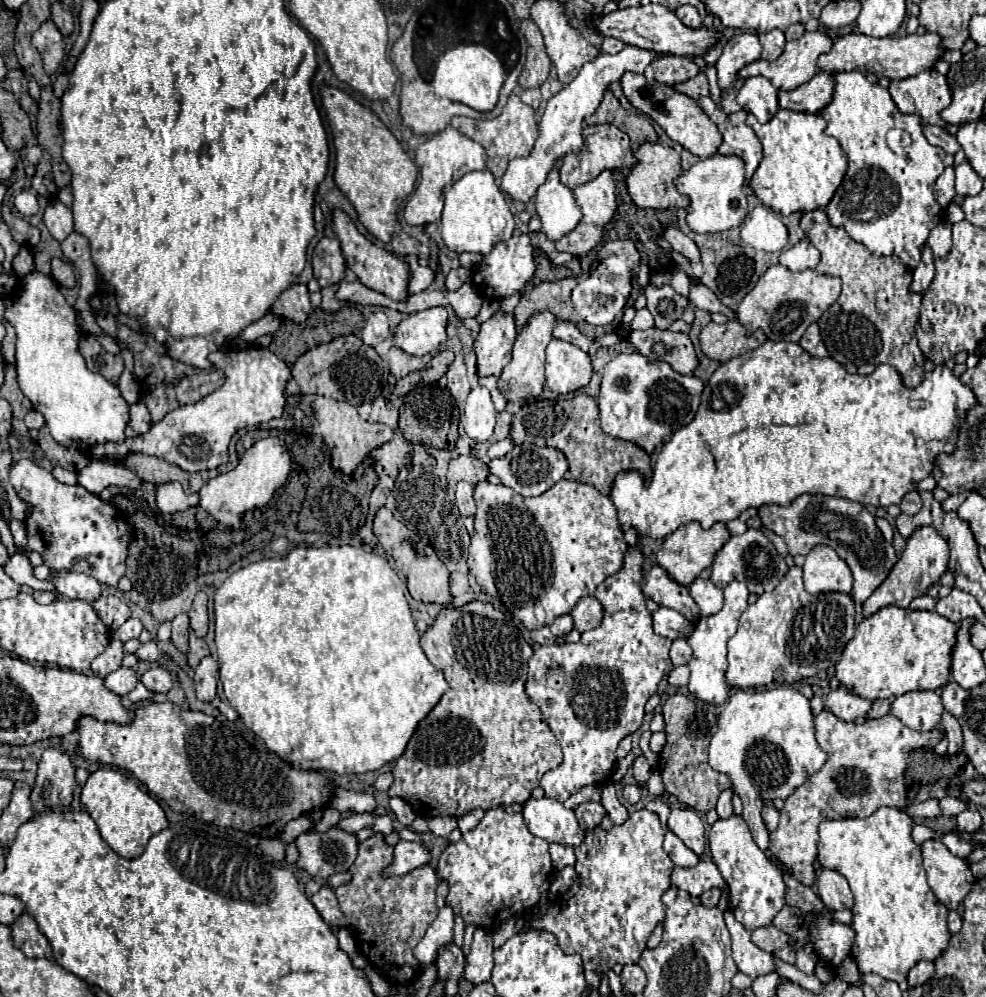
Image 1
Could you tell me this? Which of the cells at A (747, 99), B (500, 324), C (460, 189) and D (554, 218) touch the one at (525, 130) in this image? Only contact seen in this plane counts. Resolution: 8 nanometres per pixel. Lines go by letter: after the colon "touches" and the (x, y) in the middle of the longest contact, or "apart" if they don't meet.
A: apart
B: apart
C: touches (490, 171)
D: apart

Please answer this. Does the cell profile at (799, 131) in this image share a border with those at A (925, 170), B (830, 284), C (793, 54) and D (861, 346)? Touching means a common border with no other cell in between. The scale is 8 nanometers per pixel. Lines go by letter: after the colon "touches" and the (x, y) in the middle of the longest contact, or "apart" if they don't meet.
A: touches (837, 139)
B: apart
C: apart
D: touches (813, 209)

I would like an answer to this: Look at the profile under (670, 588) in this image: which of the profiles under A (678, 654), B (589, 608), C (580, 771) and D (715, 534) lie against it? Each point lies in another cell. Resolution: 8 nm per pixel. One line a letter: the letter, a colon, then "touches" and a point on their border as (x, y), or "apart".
A: apart
B: apart
C: touches (640, 586)
D: touches (669, 576)

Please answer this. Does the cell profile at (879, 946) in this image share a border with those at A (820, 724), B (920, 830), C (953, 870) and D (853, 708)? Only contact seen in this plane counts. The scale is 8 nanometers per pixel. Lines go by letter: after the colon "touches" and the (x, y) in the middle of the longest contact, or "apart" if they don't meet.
A: touches (849, 817)
B: touches (913, 839)
C: touches (929, 884)
D: apart

